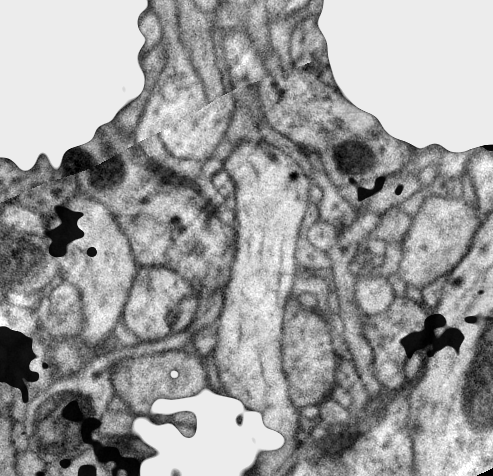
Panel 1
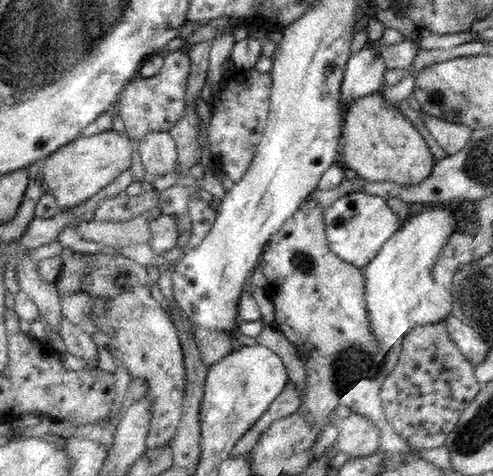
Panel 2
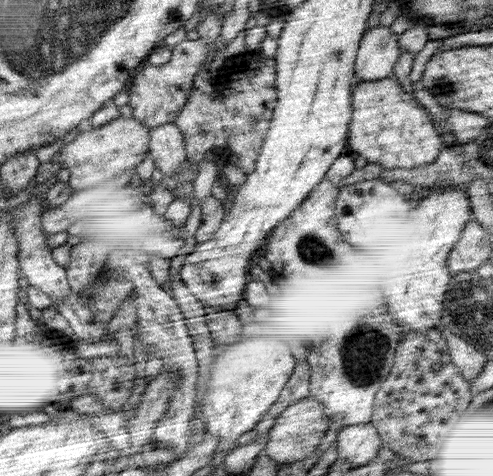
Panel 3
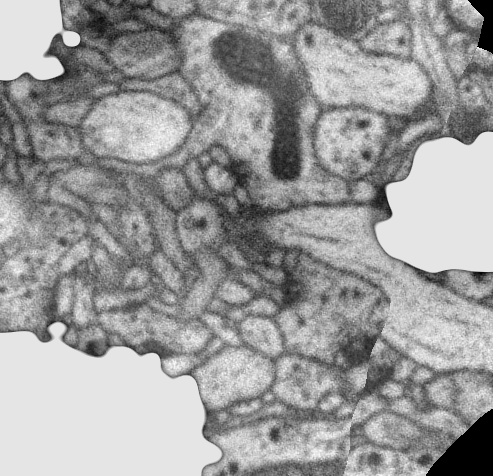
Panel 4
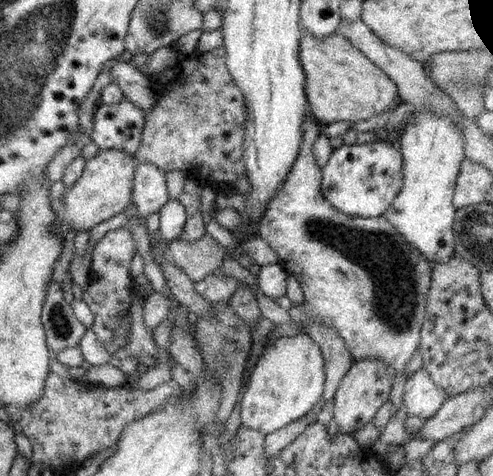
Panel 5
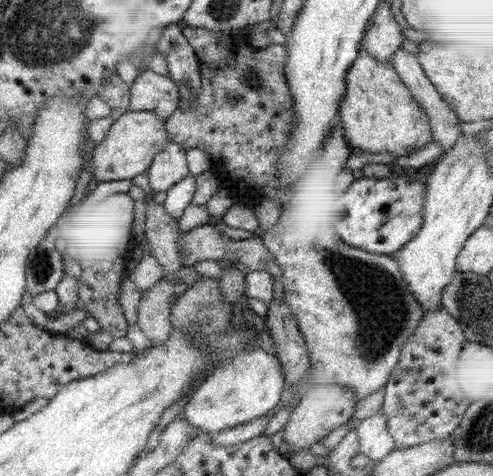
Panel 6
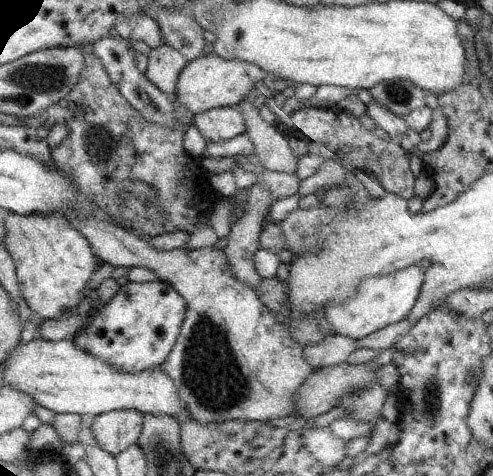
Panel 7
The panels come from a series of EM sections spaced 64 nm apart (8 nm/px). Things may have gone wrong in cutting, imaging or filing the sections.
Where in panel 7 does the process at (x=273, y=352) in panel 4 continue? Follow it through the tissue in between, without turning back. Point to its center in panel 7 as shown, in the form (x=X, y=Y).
(x=219, y=123)

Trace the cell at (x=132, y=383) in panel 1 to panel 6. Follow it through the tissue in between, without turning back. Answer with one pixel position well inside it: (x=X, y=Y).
(x=378, y=114)

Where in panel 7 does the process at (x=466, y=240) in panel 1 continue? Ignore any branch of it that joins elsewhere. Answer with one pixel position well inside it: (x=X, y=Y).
(x=207, y=82)

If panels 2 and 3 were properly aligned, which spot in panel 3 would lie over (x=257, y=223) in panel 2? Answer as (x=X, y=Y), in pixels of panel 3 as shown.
(x=266, y=211)

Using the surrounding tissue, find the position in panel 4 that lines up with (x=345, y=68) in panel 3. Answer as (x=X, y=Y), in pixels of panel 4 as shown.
(x=434, y=291)

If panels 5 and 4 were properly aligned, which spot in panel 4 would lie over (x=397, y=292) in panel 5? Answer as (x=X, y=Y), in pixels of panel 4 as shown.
(x=261, y=61)

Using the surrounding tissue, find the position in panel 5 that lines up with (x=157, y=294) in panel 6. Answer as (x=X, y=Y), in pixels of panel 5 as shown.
(x=177, y=317)

